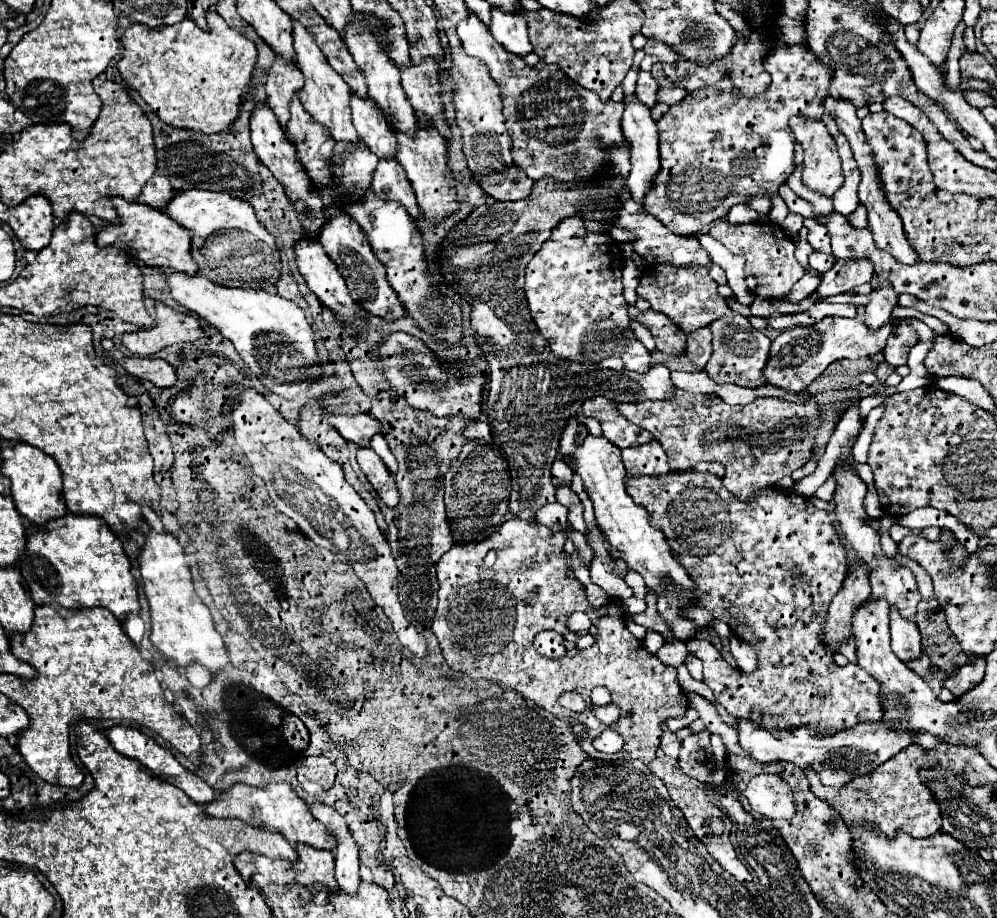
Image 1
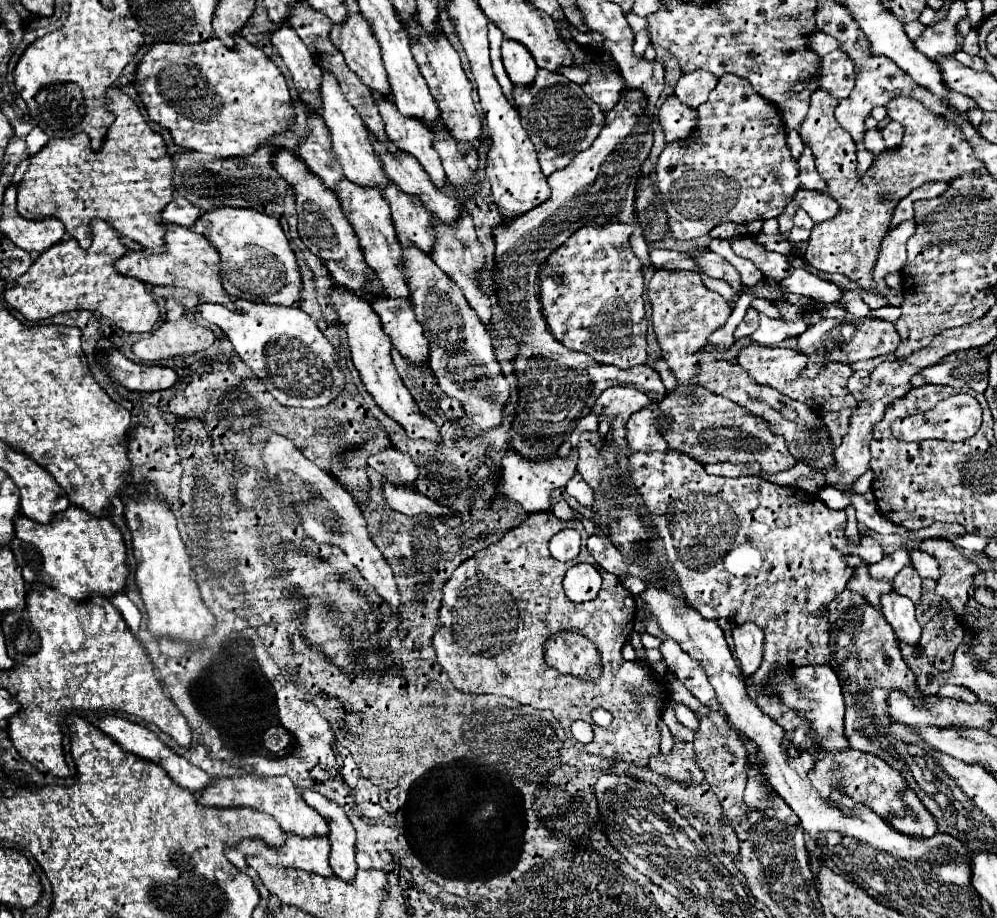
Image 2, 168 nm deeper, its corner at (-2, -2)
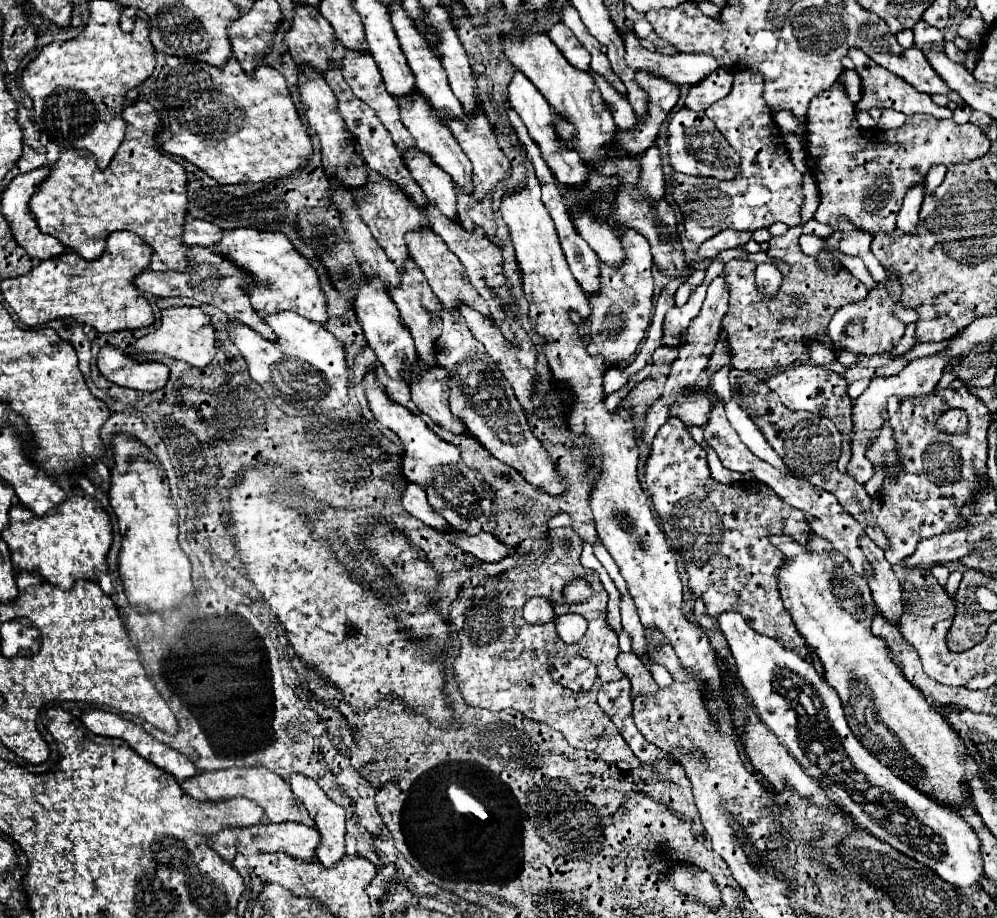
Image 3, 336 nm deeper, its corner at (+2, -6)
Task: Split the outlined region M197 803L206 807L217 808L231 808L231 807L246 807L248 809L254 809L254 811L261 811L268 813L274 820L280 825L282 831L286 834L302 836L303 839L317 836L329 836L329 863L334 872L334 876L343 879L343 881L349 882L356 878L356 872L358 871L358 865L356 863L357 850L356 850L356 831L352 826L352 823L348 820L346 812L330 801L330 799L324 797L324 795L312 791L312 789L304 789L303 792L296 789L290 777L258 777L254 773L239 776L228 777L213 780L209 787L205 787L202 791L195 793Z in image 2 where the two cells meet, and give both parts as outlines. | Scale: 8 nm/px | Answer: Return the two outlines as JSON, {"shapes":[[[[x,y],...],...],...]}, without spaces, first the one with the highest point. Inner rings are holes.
{"shapes":[[[[251,773],[239,777],[215,779],[209,787],[205,787],[202,791],[195,793],[195,797],[197,803],[206,807],[246,807],[248,809],[254,809],[254,811],[268,813],[268,815],[276,820],[284,833],[302,836],[303,839],[317,836],[329,836],[328,822],[326,822],[326,819],[324,819],[320,813],[312,809],[312,807],[304,801],[302,792],[296,789],[290,777],[282,777],[282,775],[280,775],[280,777],[258,777],[254,773]]],[[[304,789],[302,798],[328,822],[329,846],[331,846],[329,863],[334,876],[346,882],[355,879],[358,871],[356,831],[348,820],[346,812],[312,789]]]]}

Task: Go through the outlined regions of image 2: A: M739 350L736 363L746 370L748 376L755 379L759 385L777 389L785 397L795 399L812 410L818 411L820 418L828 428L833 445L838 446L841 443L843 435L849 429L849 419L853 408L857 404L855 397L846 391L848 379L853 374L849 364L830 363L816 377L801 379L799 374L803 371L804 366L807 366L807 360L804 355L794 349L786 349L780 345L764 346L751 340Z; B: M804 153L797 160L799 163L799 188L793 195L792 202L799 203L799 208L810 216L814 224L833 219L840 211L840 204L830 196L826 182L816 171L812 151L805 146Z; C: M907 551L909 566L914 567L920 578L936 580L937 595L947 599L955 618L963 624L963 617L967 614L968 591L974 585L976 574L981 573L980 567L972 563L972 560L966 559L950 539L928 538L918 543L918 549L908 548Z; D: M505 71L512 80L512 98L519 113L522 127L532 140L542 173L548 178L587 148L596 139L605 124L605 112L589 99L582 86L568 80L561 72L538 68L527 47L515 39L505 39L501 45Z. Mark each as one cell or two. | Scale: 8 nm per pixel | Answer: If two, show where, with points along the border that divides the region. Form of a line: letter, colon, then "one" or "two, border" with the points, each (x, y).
A: one
B: two, border (799, 188), (816, 190), (829, 196)
C: two, border (918, 549), (929, 554), (937, 563), (939, 576), (936, 580)
D: two, border (539, 68), (531, 83), (525, 86), (513, 85)

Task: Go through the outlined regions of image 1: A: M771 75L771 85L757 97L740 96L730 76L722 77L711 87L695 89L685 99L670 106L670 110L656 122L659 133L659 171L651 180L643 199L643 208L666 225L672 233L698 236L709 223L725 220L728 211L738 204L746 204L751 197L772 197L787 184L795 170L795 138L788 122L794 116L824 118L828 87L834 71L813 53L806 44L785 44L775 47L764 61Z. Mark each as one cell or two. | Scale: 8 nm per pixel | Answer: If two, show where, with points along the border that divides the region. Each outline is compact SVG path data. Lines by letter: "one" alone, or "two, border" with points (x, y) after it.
A: one

